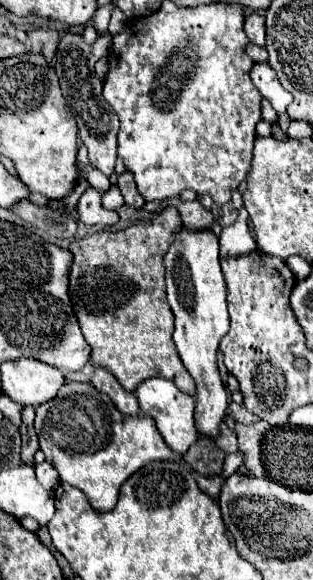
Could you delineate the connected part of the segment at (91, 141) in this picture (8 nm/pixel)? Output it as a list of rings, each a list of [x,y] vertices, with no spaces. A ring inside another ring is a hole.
[[[65,32],[61,36],[61,42],[59,42],[59,48],[55,54],[55,70],[57,70],[59,82],[61,82],[63,96],[65,96],[69,108],[73,110],[73,114],[77,118],[79,138],[87,146],[89,162],[96,166],[99,172],[103,172],[105,176],[113,174],[115,160],[117,160],[115,150],[117,150],[119,118],[109,108],[109,104],[105,102],[105,98],[101,94],[103,82],[95,74],[95,62],[101,56],[109,54],[109,46],[111,46],[111,36],[99,36],[95,40],[95,44],[87,44],[81,34]]]

